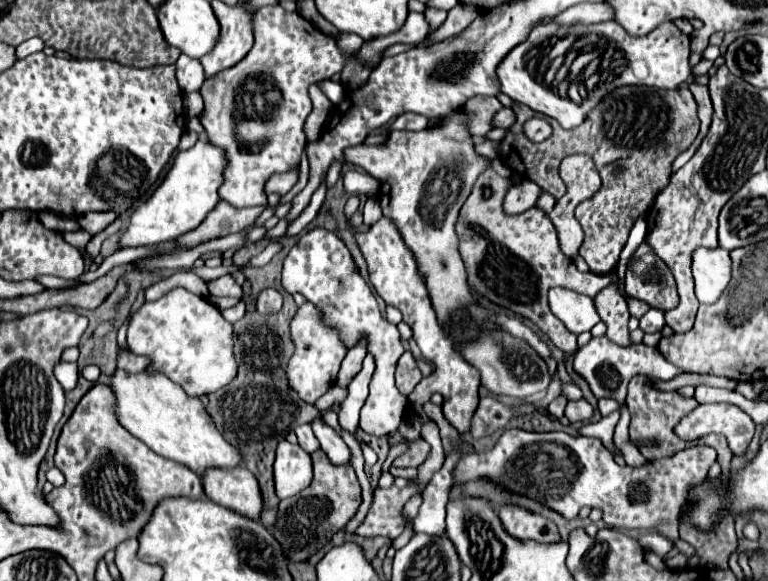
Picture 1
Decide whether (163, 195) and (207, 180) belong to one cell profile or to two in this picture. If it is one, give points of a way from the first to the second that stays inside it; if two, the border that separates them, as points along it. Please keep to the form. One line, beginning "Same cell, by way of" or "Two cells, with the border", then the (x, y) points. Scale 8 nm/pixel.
Same cell, by way of (195, 180)

